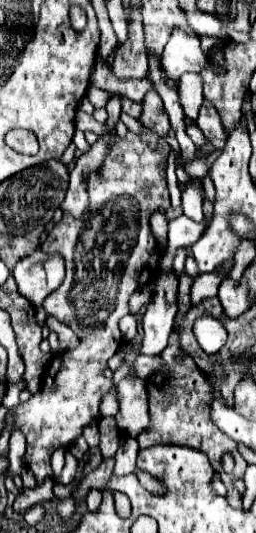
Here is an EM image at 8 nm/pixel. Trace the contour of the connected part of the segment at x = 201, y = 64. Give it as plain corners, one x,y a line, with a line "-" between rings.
175,31
163,51
163,67
169,73
172,81
178,81
185,71
205,71
211,69
217,77
225,75
227,71
215,65
201,49
193,37
183,31

